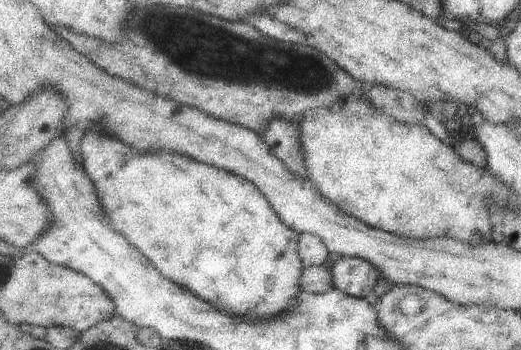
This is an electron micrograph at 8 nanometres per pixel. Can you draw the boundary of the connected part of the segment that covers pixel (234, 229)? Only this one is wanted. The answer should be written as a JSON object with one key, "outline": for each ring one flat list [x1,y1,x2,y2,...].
{"outline":[[98,128,85,133,79,150,82,165,95,183,103,210,115,230,130,239,167,279,247,321,271,319,295,309,306,268,298,251,302,235,279,218,266,195,251,181,174,150,134,149]]}

